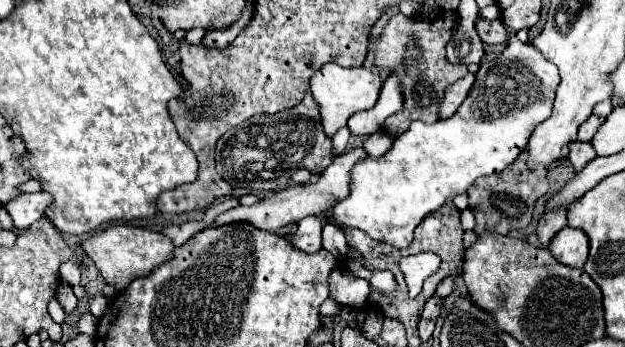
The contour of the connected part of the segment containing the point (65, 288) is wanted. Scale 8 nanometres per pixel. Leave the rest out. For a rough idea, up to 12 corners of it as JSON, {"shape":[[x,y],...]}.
{"shape":[[61,281],[57,299],[66,313],[77,308],[71,285]]}

